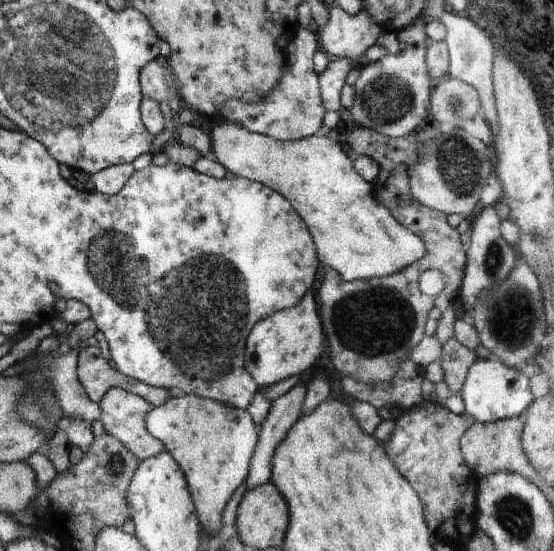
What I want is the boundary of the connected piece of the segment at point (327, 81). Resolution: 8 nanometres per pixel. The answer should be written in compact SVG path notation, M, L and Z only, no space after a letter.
M340 58L329 61L326 69L319 75L321 100L326 111L340 112L340 91L346 83L346 77L355 64L351 59Z

